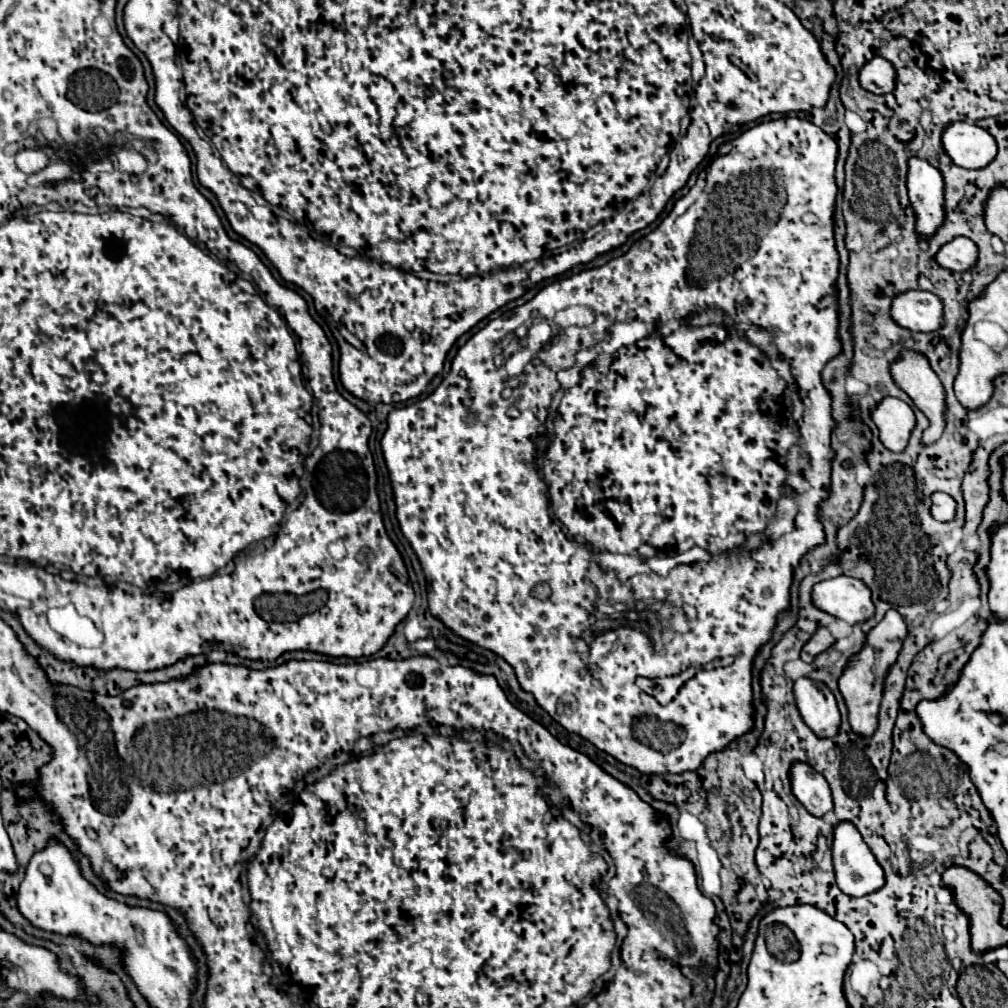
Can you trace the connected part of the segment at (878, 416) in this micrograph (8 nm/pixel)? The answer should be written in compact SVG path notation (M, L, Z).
M886 397L872 413L874 423L880 429L880 441L894 453L902 453L908 447L910 433L916 427L916 417L910 405L900 399Z

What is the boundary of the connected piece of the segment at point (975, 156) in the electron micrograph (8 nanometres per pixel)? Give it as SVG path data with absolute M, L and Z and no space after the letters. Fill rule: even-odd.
M968 121L948 125L942 143L950 159L966 169L984 169L998 153L996 139L986 129Z

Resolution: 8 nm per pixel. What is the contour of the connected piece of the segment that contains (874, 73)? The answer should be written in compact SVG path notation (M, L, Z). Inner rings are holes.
M874 57L872 61L868 61L862 67L860 85L874 95L890 93L896 87L896 69L894 69L894 65L884 57Z

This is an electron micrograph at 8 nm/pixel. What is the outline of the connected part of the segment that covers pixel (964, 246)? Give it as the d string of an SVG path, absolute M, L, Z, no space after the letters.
M954 239L938 251L938 263L952 271L968 271L978 261L978 245L972 239Z

